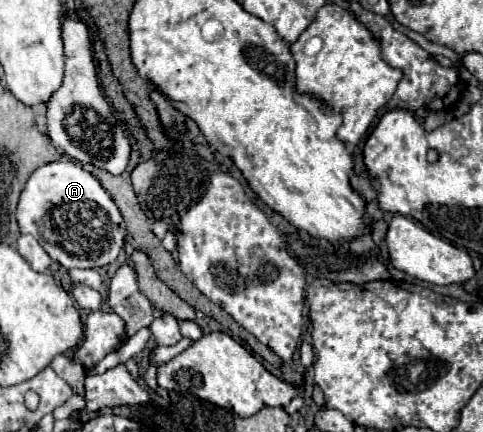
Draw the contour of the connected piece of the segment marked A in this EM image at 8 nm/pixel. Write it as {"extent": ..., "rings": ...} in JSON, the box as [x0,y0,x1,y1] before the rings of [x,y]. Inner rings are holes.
{"extent":[16,158,126,270],"rings":[[[66,158],[34,170],[20,194],[16,220],[20,232],[32,234],[66,270],[108,266],[124,248],[126,226],[114,200],[82,164]]]}

